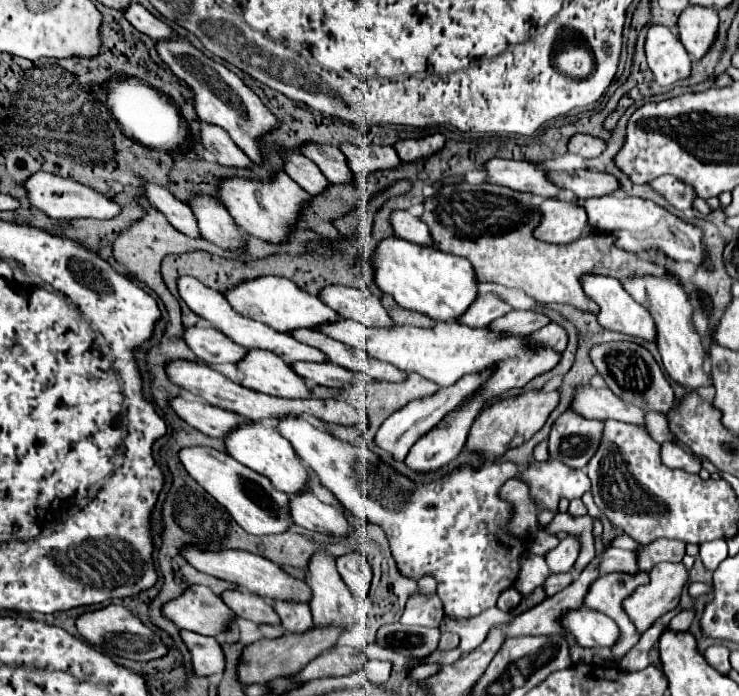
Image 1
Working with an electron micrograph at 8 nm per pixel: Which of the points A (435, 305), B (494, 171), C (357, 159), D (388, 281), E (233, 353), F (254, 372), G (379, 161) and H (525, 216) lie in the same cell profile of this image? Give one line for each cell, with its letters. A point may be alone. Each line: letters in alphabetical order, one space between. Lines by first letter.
A D
B
C G
E
F
H

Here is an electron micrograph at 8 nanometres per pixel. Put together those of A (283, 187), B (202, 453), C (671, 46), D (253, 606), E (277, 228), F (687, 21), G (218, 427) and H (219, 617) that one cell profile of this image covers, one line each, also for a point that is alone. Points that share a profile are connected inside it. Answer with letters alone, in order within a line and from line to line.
A E
B
C
D
F
G
H

